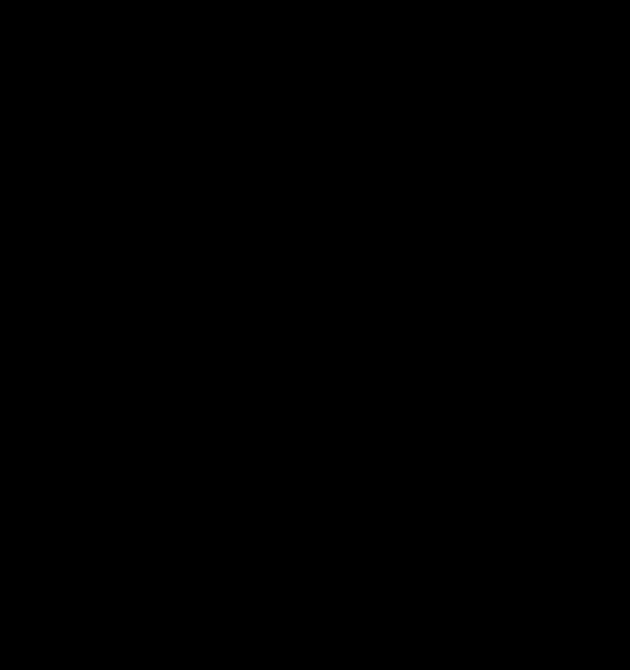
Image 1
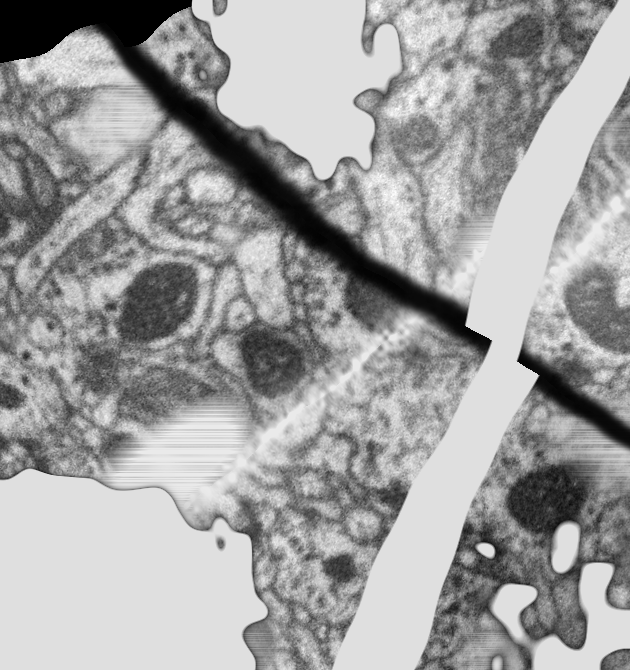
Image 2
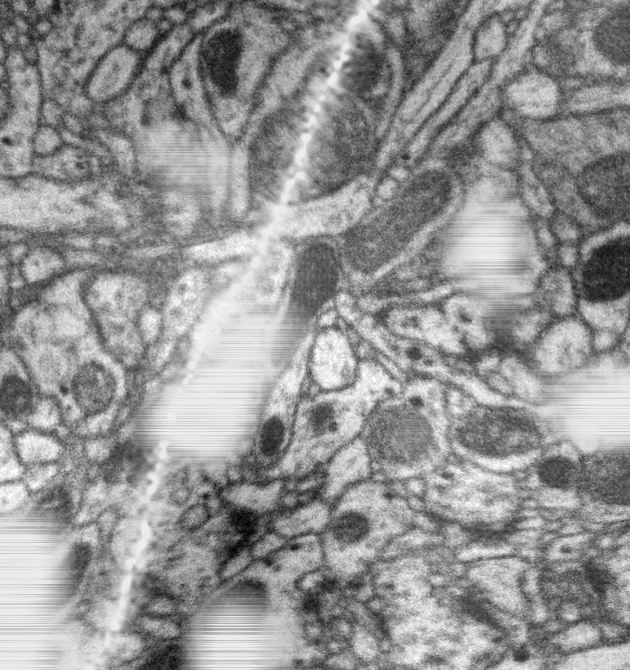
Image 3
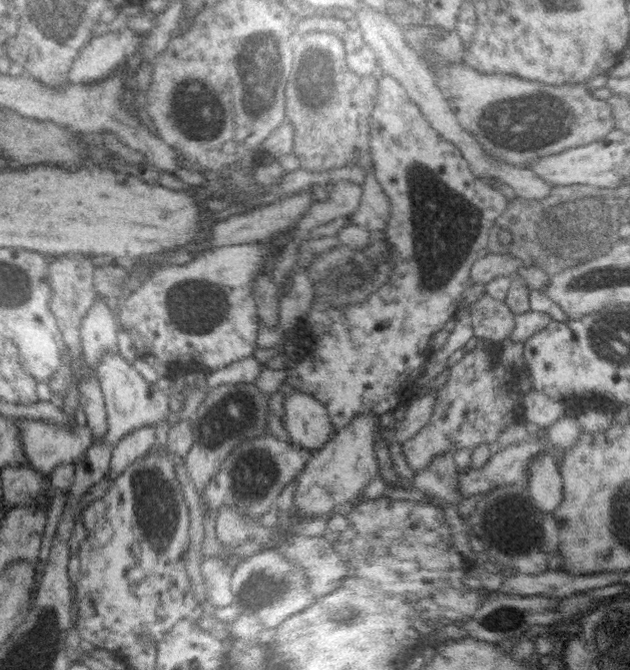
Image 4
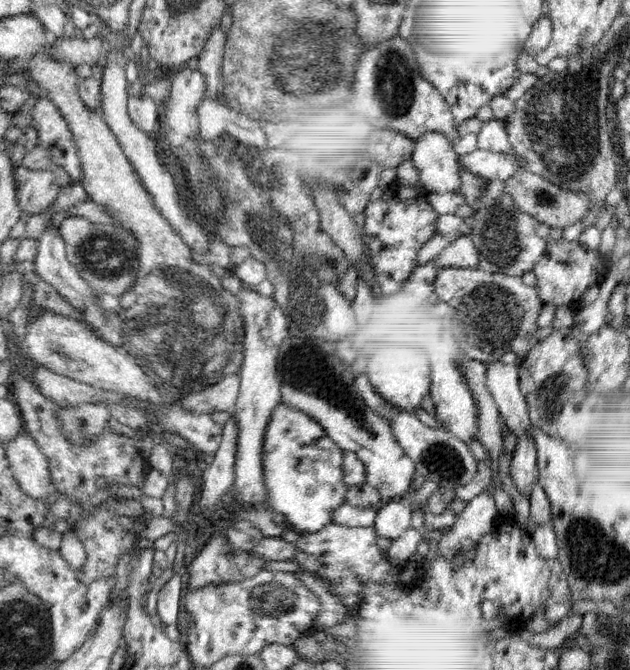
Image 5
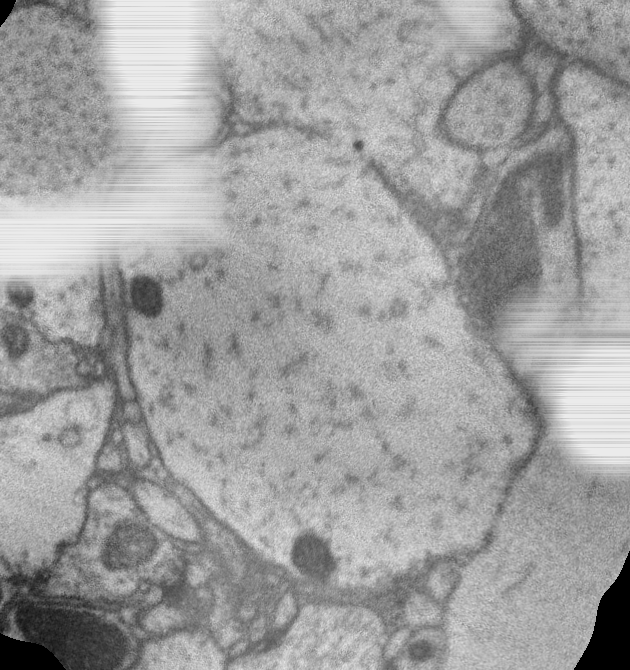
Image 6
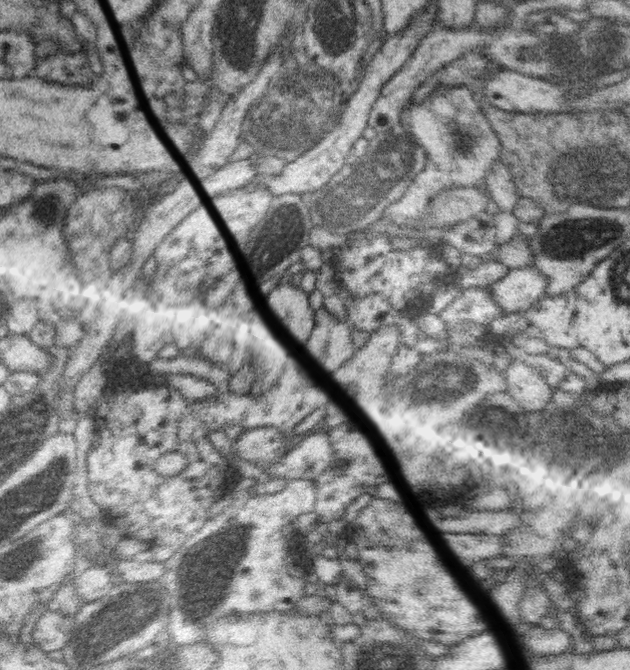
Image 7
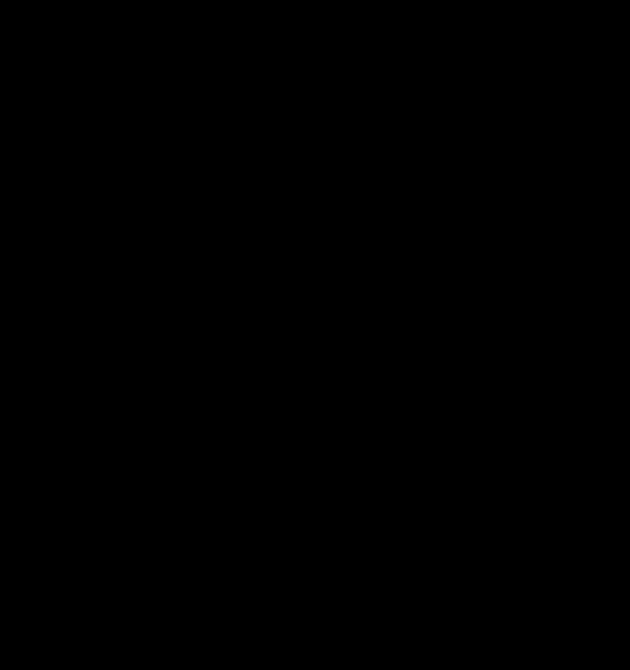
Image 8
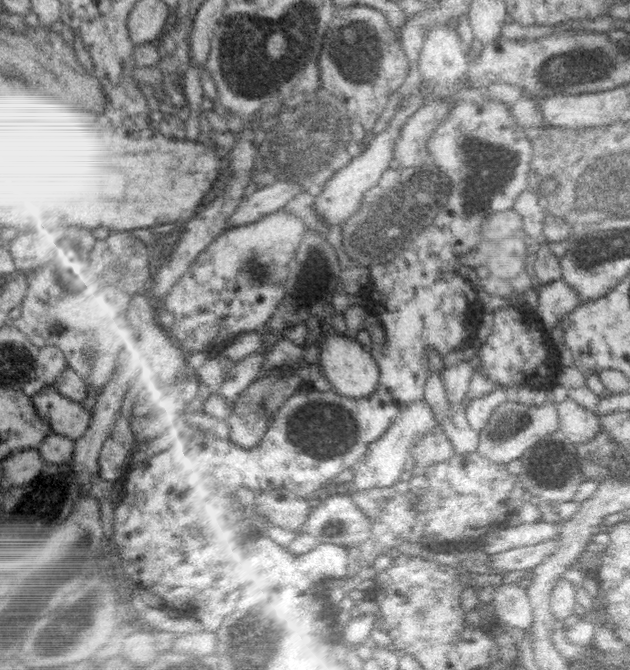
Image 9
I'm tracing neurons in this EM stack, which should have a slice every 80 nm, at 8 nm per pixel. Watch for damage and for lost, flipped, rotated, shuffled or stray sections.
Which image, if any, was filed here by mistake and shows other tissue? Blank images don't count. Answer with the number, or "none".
6

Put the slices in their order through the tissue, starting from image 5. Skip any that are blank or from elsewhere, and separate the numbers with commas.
5, 3, 7, 9, 4, 2

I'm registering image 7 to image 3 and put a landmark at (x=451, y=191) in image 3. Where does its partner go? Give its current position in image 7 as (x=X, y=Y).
(x=417, y=157)

